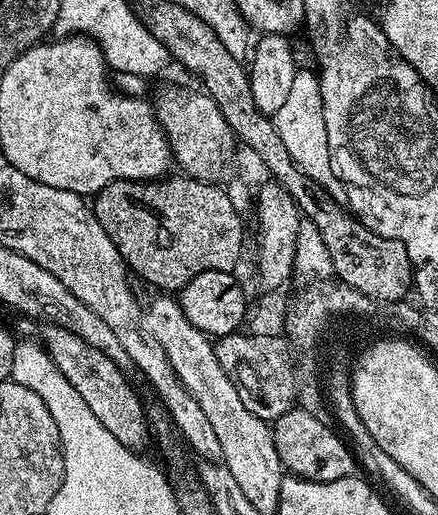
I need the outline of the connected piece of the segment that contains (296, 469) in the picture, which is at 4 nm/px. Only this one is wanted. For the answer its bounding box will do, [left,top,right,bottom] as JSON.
[273,408,356,482]

